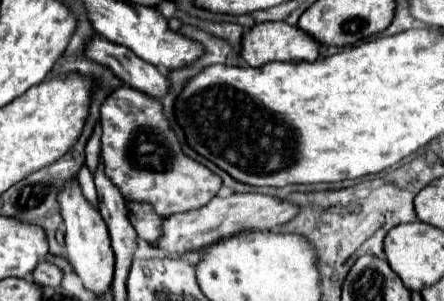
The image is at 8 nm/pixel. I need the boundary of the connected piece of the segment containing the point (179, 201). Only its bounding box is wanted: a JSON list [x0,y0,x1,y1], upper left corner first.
[100,86,222,218]

